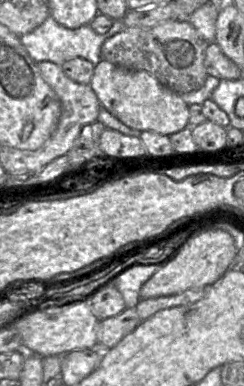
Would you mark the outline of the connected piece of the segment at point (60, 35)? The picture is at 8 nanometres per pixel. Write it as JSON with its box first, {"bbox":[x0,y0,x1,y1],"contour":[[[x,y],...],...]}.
{"bbox":[20,16,124,66],"contour":[[[48,16],[46,20],[32,32],[20,37],[20,42],[27,53],[36,63],[50,61],[59,66],[74,58],[84,58],[94,66],[101,61],[101,47],[110,37],[124,28],[123,19],[114,20],[112,27],[105,34],[97,34],[89,24],[77,29],[66,28],[57,23],[53,17]]]}

